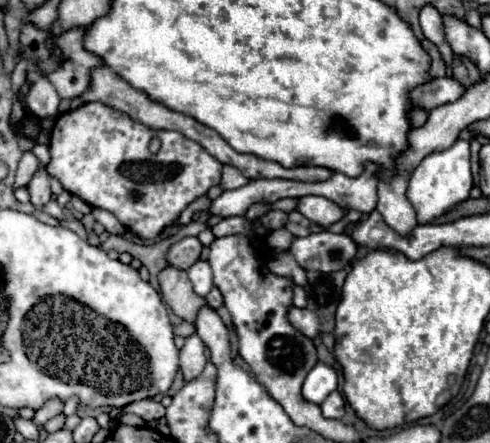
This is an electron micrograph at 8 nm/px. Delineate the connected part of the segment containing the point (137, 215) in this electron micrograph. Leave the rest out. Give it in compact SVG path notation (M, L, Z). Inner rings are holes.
M86 102L78 110L64 112L58 118L50 138L50 154L52 160L46 170L50 176L60 180L64 190L82 198L94 208L112 212L128 230L132 230L140 238L156 238L180 216L180 212L190 202L204 196L208 188L216 186L222 172L222 164L216 158L210 158L210 154L206 154L206 150L202 150L198 142L190 142L184 134L178 134L174 130L148 128L142 122L136 122L124 112L118 112L102 102ZM152 136L158 136L162 140L158 154L150 154L148 150Z

